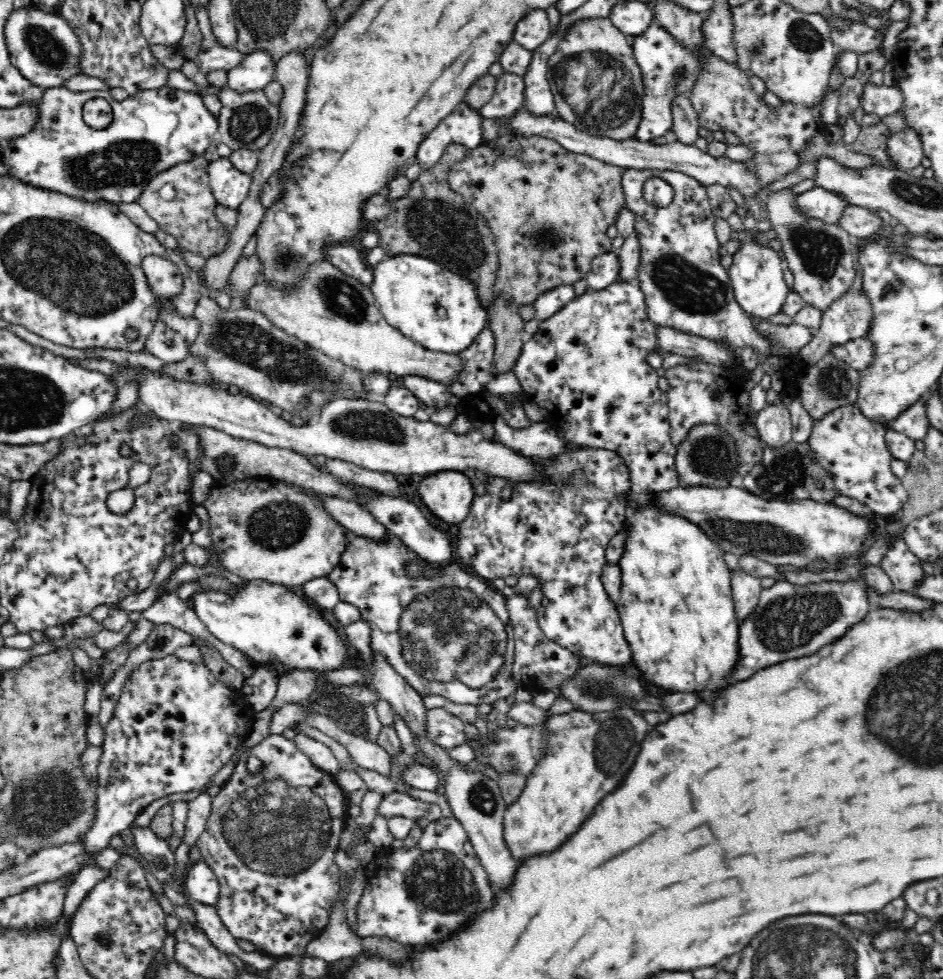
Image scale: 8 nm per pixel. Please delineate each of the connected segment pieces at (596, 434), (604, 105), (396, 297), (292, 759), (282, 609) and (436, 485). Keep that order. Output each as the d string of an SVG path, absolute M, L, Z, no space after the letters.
M615 282L602 290L588 289L586 294L576 295L564 308L560 309L550 318L544 319L539 324L538 330L527 337L523 344L521 353L517 358L512 370L522 387L522 396L525 402L536 404L540 408L548 410L551 415L546 420L558 431L564 432L564 439L571 446L586 449L601 449L616 453L620 459L624 460L625 468L629 470L630 486L632 491L647 490L659 491L668 490L679 485L678 471L676 470L676 460L678 450L674 448L671 441L671 428L669 422L668 400L666 392L660 390L656 369L646 361L648 354L658 349L655 335L657 324L649 320L645 312L644 293L639 289L639 285L628 284L627 282Z
M582 18L571 24L563 32L556 52L548 61L546 78L554 94L555 112L570 124L590 134L608 135L618 140L634 137L641 117L643 84L640 67L633 55L628 38L608 18Z
M397 254L386 257L372 267L374 286L371 291L376 306L390 325L402 331L402 334L428 350L448 353L460 353L474 344L476 336L489 326L487 307L482 305L476 281L468 280L464 274L452 272L450 268L438 264L436 260L420 254Z
M272 733L264 742L258 746L246 750L242 753L233 773L228 781L221 786L220 792L216 794L212 802L212 812L206 824L206 830L198 838L197 846L201 852L201 858L204 863L208 864L216 879L219 881L220 897L215 909L221 918L222 923L228 928L228 931L236 938L250 941L256 950L260 953L268 954L270 957L284 958L286 956L302 956L304 949L309 942L321 938L324 930L329 926L330 910L336 906L341 896L341 869L337 864L336 856L342 853L340 848L340 838L346 832L346 819L349 817L350 808L348 798L344 790L338 786L335 776L328 774L326 770L318 768L312 764L306 752L298 748L298 742L282 734Z
M260 580L248 581L240 588L234 595L200 589L191 595L191 607L216 638L246 654L258 669L280 660L290 670L332 673L350 660L348 646L336 627L292 589Z
M441 470L418 478L418 496L432 515L450 526L462 523L478 493L470 472Z

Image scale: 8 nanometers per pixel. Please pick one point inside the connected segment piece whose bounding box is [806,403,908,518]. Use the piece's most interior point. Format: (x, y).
(852, 448)

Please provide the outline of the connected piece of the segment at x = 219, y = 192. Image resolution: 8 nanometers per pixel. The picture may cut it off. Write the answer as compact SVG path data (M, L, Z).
M216 157L207 173L212 194L220 205L239 208L251 193L252 175L238 169L230 157Z

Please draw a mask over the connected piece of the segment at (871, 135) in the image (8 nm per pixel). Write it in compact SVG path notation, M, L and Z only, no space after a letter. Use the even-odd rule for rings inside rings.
M881 122L874 126L863 126L849 148L856 154L875 158L878 164L891 168L890 158L886 152L886 140L890 135L890 127Z

